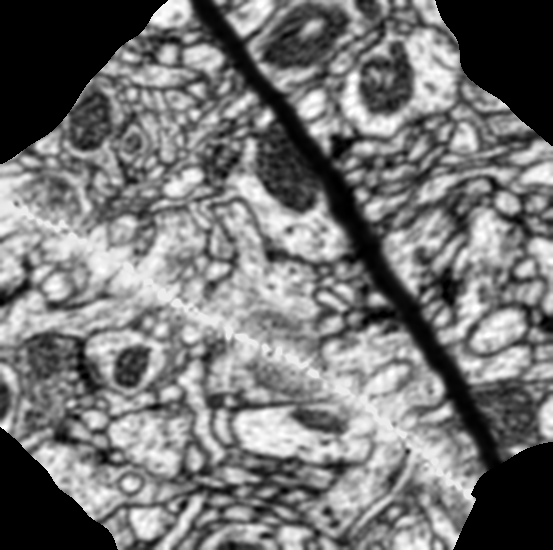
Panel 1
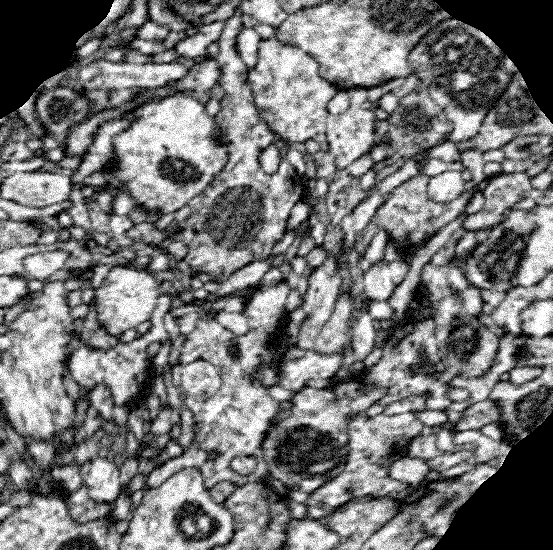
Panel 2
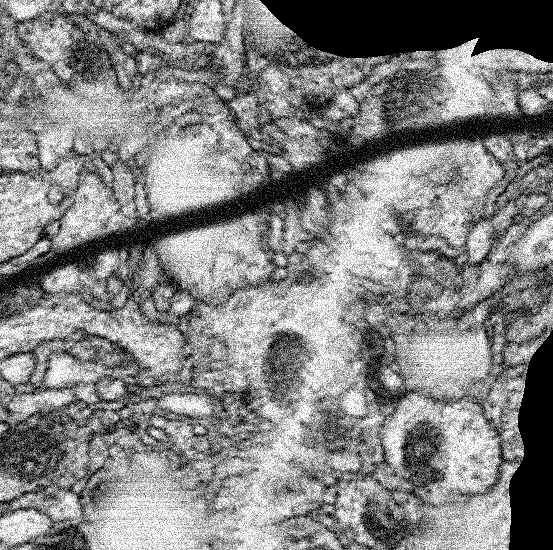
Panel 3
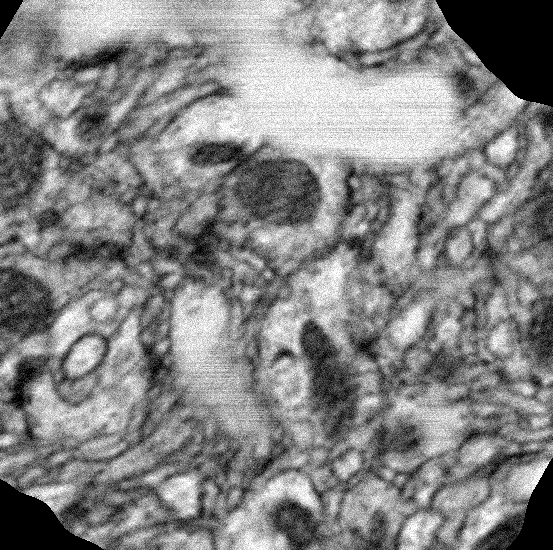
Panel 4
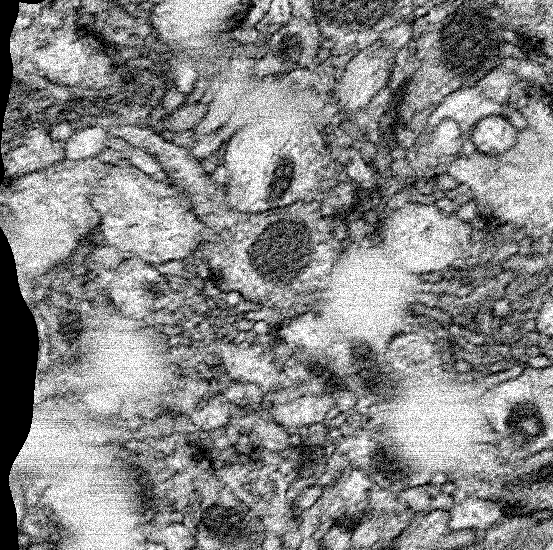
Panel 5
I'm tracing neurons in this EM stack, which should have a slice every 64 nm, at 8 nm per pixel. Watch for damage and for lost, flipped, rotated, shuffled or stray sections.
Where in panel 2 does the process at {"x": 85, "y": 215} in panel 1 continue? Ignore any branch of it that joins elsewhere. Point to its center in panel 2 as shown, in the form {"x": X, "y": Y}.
{"x": 532, "y": 240}

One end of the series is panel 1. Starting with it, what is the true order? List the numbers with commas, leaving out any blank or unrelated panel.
1, 3, 4, 5, 2

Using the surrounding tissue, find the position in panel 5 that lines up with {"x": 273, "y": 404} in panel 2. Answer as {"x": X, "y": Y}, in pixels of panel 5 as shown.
{"x": 374, "y": 409}

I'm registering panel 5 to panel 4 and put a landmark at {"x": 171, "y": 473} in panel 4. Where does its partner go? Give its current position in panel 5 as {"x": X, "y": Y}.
{"x": 552, "y": 299}

